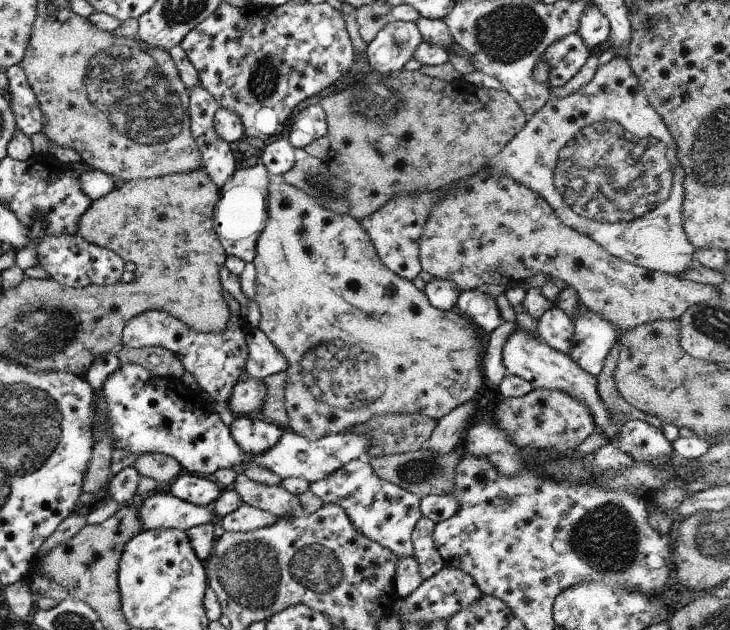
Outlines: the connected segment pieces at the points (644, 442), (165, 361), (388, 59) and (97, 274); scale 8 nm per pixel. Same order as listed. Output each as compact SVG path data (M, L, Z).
M642 420L625 422L618 439L612 444L629 454L637 464L673 454L671 442L663 435L663 430Z
M122 346L116 351L122 365L137 364L149 370L154 376L179 380L185 368L178 358L168 349L144 347L135 349Z
M390 21L367 46L370 66L382 76L396 75L423 43L418 25L410 21Z
M80 235L42 236L38 238L40 266L62 286L82 288L86 283L114 285L124 272L124 260L113 250L84 240Z

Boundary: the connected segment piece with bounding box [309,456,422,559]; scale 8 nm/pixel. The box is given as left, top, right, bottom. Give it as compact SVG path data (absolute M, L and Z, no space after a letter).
M366 456L351 460L325 479L309 484L309 489L325 503L342 507L351 524L366 538L386 547L398 559L412 556L412 531L422 518L419 498L411 492L380 478Z

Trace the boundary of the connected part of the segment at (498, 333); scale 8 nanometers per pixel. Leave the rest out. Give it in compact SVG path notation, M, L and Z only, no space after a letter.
M503 321L490 333L488 346L484 348L483 374L493 385L499 386L504 376L508 375L503 363L502 351L505 342L516 328L516 322Z

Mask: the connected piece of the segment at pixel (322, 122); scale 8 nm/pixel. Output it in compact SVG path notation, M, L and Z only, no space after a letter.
M319 105L298 111L290 120L289 141L294 148L306 148L311 142L327 134L327 116Z

